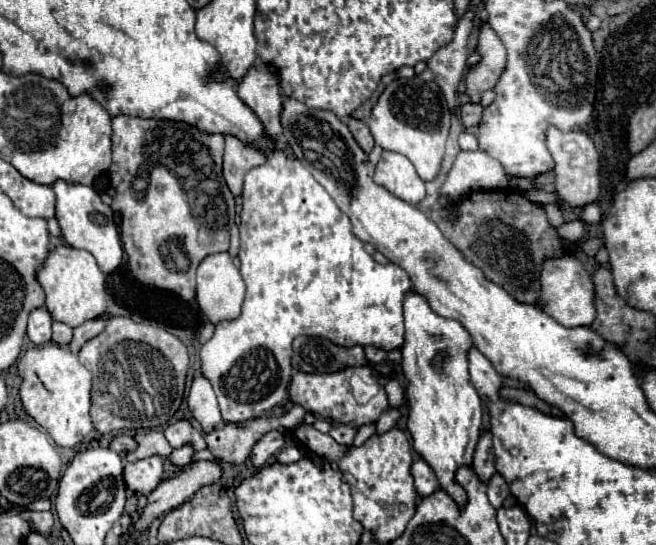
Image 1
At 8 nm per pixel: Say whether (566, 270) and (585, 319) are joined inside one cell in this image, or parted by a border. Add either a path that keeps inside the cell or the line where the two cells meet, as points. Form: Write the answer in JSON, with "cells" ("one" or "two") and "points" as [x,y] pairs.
{"cells":"one","points":[[576,284]]}

